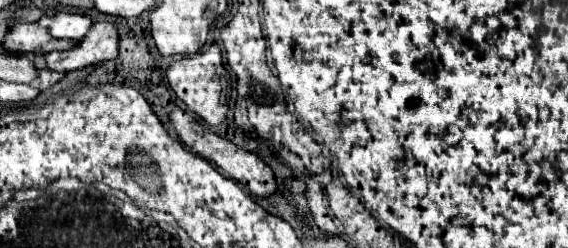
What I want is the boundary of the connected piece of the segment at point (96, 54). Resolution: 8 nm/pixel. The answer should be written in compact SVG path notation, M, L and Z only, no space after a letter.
M109 21L95 23L89 33L69 51L45 53L45 67L57 73L69 73L75 69L85 69L89 65L115 59L117 57L117 27Z

